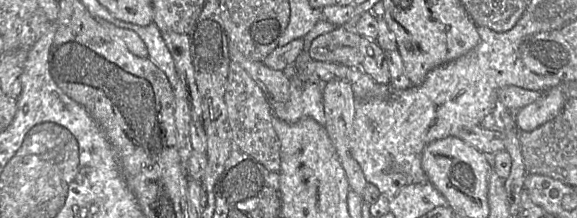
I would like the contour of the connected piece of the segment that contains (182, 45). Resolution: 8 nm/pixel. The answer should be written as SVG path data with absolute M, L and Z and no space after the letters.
M172 31L161 32L161 34L172 55L178 78L184 87L191 118L202 121L202 101L195 82L189 36Z

